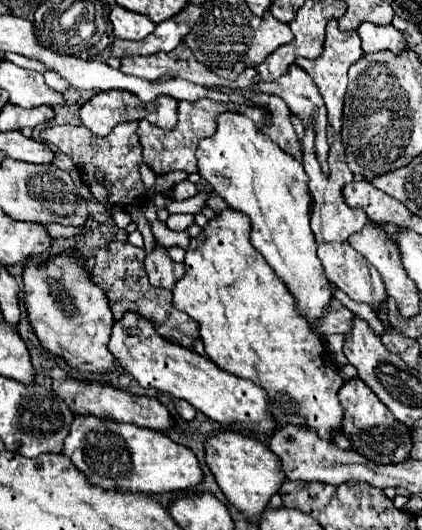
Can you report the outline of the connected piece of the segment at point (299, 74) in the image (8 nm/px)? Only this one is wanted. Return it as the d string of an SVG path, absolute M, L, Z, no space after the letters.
M292 66L284 76L276 80L276 96L280 96L288 104L290 112L296 114L306 126L312 126L316 130L316 154L318 162L326 170L327 110L310 76L302 68Z

